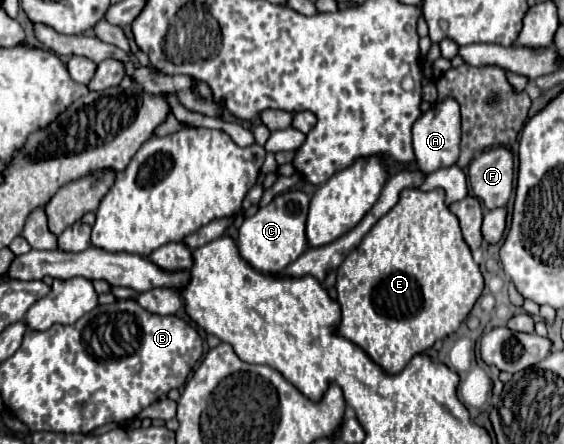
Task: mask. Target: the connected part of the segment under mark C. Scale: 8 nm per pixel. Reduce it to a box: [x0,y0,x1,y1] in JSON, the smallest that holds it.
[237,190,309,274]

